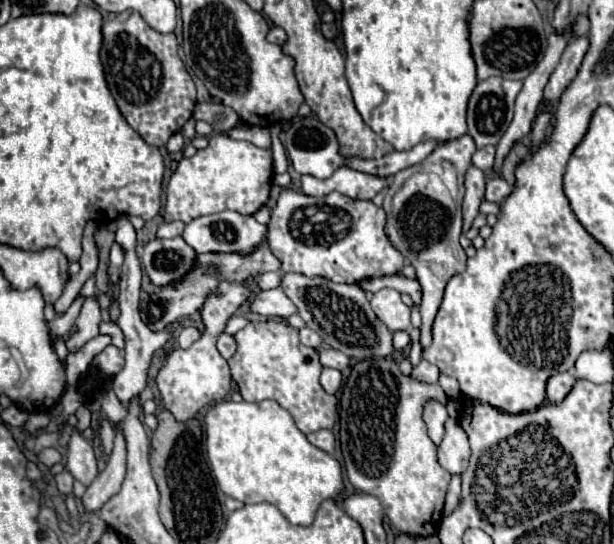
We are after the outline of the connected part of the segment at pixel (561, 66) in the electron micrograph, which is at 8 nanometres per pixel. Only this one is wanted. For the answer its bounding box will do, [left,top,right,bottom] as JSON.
[543,36,589,104]

